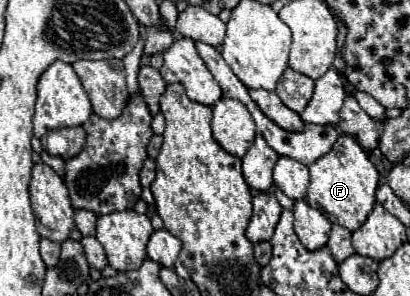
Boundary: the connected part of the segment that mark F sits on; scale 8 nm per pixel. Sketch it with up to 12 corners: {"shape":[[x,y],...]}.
{"shape":[[342,134],[310,164],[306,202],[354,232],[374,208],[378,170]]}

